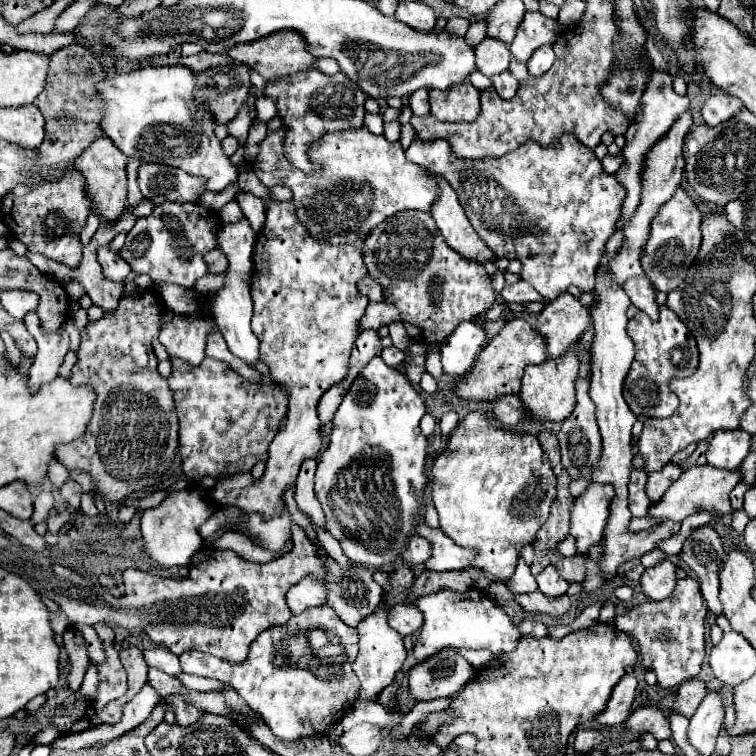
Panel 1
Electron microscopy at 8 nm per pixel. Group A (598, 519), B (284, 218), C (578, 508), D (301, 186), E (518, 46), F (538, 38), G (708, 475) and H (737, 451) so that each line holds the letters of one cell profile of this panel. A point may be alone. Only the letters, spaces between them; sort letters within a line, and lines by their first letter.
A C
B
D
E F
G
H

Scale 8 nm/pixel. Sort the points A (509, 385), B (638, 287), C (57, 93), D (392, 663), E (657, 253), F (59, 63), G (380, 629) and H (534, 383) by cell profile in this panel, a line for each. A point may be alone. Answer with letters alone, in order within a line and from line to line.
A
B
C F
D G
E
H

